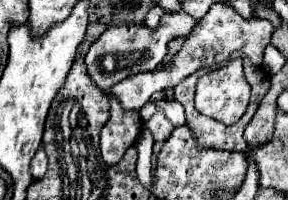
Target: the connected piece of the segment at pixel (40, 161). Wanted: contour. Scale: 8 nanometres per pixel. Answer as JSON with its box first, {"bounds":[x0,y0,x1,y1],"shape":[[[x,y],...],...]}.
{"bounds":[31,149,47,179],"shape":[[[39,149],[31,161],[31,175],[33,179],[41,179],[47,171],[47,157],[45,157],[45,151]]]}

